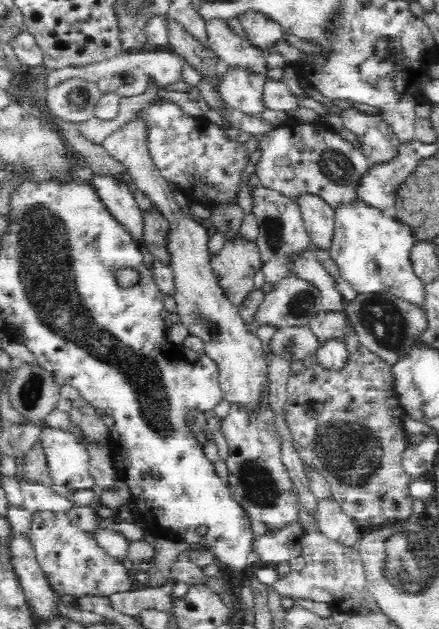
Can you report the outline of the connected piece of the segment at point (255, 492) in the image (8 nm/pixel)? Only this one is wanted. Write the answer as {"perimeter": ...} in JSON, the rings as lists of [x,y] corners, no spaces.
{"perimeter":[[[265,376],[255,401],[248,404],[231,402],[227,416],[220,422],[220,430],[228,444],[226,464],[230,496],[249,519],[262,522],[269,531],[278,531],[299,524],[302,510],[294,492],[295,486],[282,461],[282,436],[276,425],[270,396],[270,380]]]}

